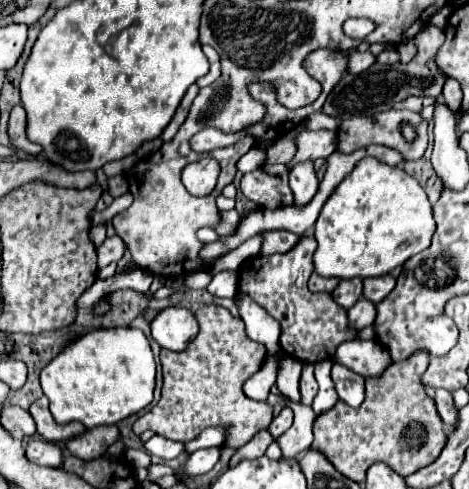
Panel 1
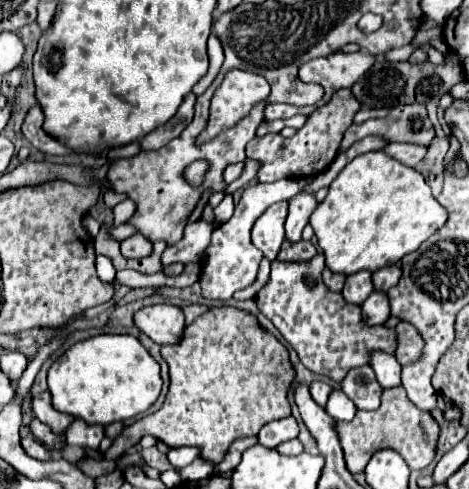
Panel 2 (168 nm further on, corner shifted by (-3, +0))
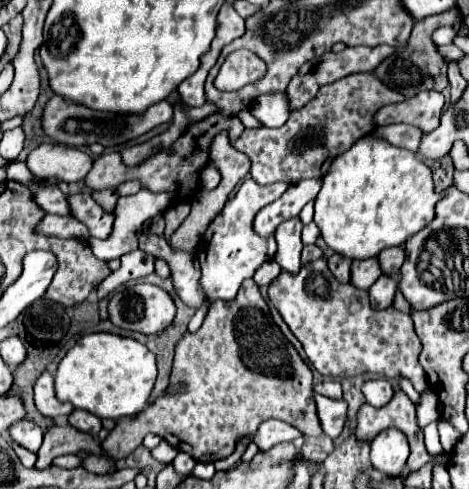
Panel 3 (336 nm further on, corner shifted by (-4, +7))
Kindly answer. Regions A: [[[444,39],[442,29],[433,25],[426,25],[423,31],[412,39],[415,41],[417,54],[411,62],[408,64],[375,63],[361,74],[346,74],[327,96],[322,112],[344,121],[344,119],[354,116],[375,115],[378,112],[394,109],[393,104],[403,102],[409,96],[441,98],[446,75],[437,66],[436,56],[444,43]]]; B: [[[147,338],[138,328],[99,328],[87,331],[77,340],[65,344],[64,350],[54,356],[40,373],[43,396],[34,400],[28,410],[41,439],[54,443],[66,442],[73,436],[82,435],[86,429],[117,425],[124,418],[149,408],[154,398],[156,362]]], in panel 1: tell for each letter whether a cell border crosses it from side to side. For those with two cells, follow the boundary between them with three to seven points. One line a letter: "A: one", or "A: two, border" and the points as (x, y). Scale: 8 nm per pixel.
A: one
B: two, border (43, 395), (48, 399), (50, 414), (58, 423), (67, 423), (75, 420), (86, 428)

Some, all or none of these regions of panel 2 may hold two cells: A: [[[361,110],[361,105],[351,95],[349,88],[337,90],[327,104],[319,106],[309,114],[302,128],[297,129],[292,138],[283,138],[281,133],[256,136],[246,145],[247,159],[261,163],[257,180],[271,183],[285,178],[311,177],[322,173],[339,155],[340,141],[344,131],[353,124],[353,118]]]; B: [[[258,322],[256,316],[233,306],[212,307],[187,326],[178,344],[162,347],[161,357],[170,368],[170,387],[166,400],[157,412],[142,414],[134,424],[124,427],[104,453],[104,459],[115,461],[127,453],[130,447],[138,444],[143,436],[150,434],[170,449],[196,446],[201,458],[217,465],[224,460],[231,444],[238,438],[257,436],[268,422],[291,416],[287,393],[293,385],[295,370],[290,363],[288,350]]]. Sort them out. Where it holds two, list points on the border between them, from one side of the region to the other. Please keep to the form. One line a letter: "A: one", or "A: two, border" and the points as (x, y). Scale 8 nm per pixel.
A: one
B: one

